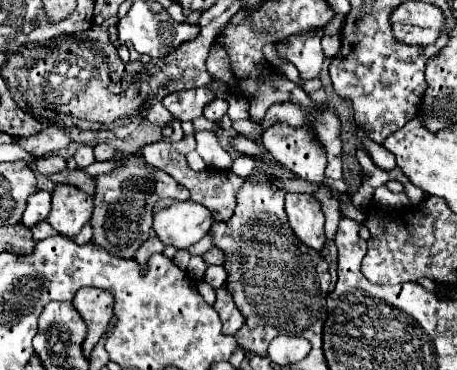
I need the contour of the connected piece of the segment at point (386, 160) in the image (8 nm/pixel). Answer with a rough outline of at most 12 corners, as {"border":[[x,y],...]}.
{"border":[[362,130],[358,138],[368,148],[374,164],[382,170],[394,170],[396,158],[384,146],[370,142]]}

